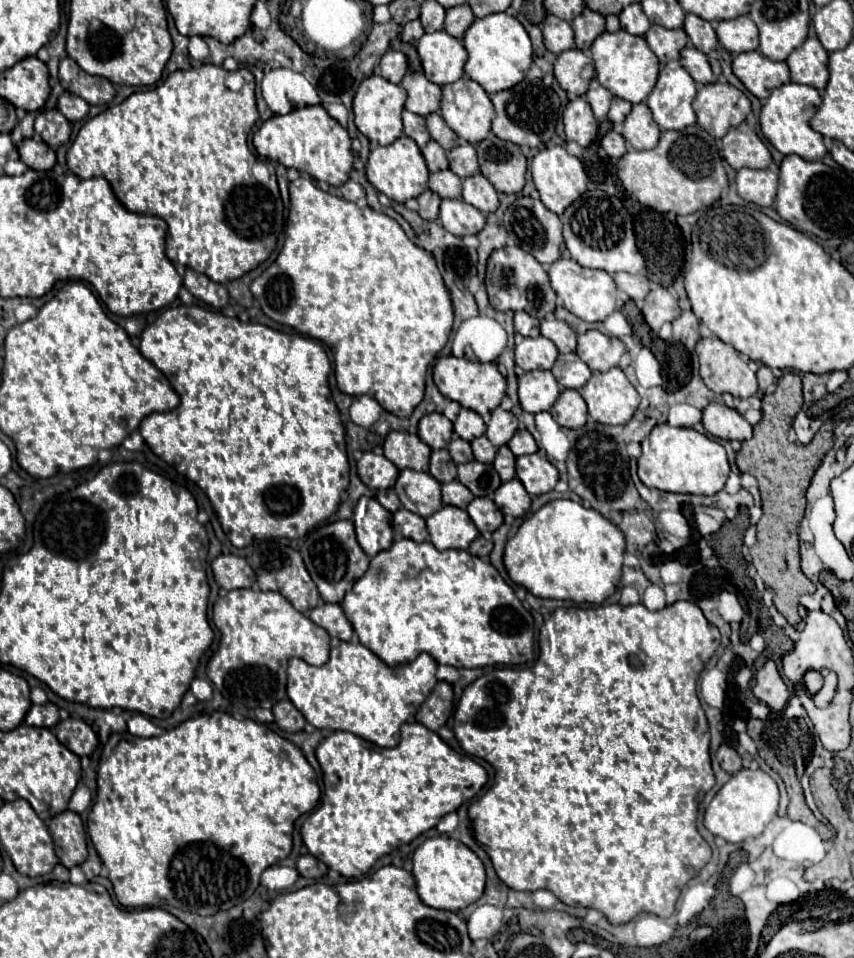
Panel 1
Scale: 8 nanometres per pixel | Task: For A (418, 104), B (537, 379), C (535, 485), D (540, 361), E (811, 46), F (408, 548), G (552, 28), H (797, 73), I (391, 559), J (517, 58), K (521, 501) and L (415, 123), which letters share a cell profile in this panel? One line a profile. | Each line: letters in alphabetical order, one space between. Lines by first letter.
A
B
C
D
E H
F I
G
J
K
L

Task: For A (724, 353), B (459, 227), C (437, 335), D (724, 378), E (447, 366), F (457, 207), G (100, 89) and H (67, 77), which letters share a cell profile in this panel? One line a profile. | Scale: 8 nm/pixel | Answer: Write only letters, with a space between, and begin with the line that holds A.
A D
B F
C
E
G H

